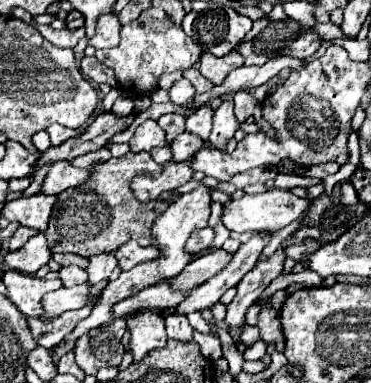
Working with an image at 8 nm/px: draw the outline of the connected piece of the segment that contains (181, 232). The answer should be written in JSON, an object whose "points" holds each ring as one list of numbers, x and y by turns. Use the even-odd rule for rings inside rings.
{"points":[[198,185,194,191,190,191,190,193,186,193,186,195,180,195,180,197,166,209,166,213,162,213,162,215,156,219,156,223,154,223,154,227,152,227,152,235,154,235,154,239,156,239,154,245,160,245,162,257,156,259,156,261,150,261,150,263,142,263,142,265,138,265,138,267,132,267,132,269,128,269,128,271,122,271,116,281,110,281,108,287,102,291,98,303,94,305,92,313,90,313,82,323,78,323,78,325,72,329,72,333,68,333,68,335,58,343,58,347,56,347,54,353,52,353,54,365,56,365,56,361,58,361,62,355,66,355,68,351,74,349,76,341,78,341,84,333,88,333,90,329,96,329,96,327,102,327,102,325,110,323,110,321,114,319,112,307,114,307,118,301,124,301,126,297,132,297,132,295,140,293,140,291,146,289,146,287,152,287,152,285,156,285,156,283,160,283,160,281,164,281,164,279,170,279,170,277,178,275,178,273,190,263,190,255,184,251,184,243,186,243,186,239,190,237,190,233,192,233,194,229,204,229,204,227,208,227,210,203,212,203,210,189,208,189,206,185]]}

